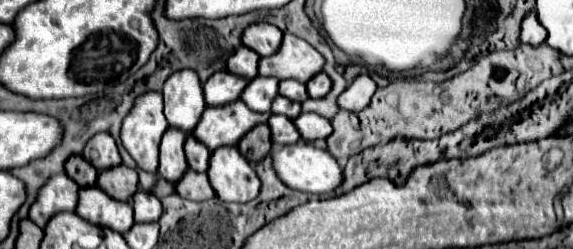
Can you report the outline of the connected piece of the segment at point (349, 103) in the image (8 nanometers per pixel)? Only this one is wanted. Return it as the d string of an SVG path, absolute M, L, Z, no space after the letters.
M358 75L350 87L338 97L338 105L348 111L362 111L368 107L372 95L376 91L376 83L370 75Z

